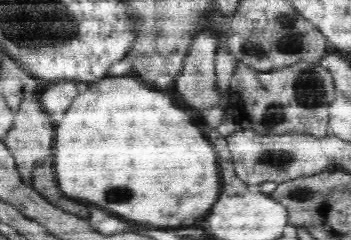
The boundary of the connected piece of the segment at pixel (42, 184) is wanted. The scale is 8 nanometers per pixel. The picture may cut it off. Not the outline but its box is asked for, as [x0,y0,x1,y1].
[31,156,92,218]

